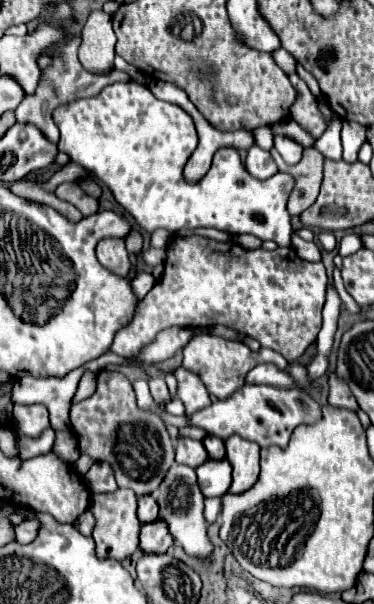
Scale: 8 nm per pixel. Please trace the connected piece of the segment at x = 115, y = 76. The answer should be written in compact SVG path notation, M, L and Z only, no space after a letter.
M72 38L66 40L66 44L60 48L55 46L51 52L52 64L42 70L42 80L40 80L40 88L34 94L26 94L24 100L18 104L16 108L16 120L18 122L30 122L36 124L50 142L58 142L58 126L52 120L52 112L60 106L60 104L68 104L80 98L92 98L98 96L102 92L102 88L106 88L108 84L114 82L128 82L130 76L126 72L120 70L112 70L108 74L90 74L86 72L78 59L78 49L80 46L80 38Z

